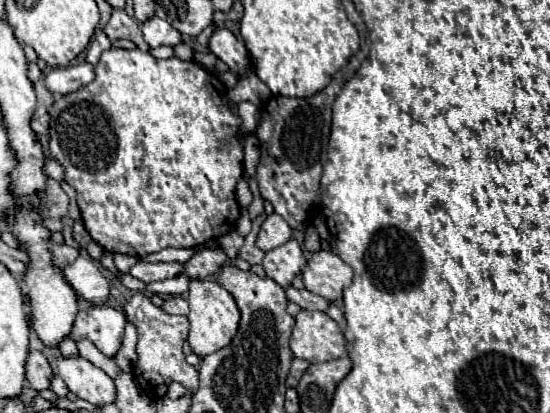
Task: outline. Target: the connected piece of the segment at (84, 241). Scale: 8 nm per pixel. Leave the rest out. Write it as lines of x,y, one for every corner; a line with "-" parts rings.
77,220
77,222
73,224
73,238
75,238
83,248
91,242
91,236
89,236
89,232
85,230
85,226
83,226
81,220

